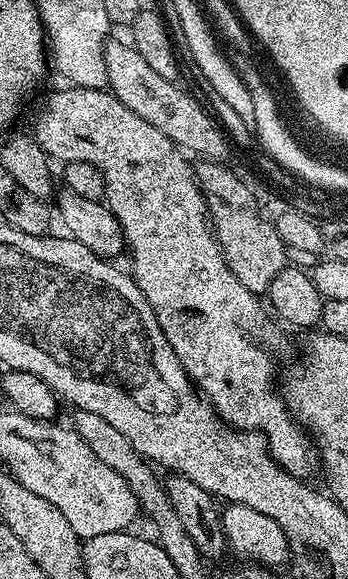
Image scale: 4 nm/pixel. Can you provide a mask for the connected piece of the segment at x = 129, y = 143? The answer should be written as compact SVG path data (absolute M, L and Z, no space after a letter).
M65 87L67 89L59 89L56 93L51 93L43 101L43 106L35 113L35 131L33 130L33 138L41 146L48 158L59 160L59 163L69 161L84 161L90 165L98 165L99 172L103 174L103 191L105 194L105 204L108 209L113 211L113 215L117 219L117 223L123 232L123 240L125 242L126 252L131 252L131 266L129 272L135 278L137 287L141 291L141 295L145 295L145 299L149 303L149 307L153 311L153 315L157 315L157 323L161 327L161 331L165 335L165 339L169 339L169 347L173 347L173 351L177 355L177 359L181 363L181 367L185 367L185 371L189 375L189 379L195 384L196 389L203 394L205 400L211 404L212 409L225 424L233 429L241 429L252 433L263 433L267 440L267 446L271 448L273 459L285 471L289 471L295 477L304 479L310 478L310 473L316 472L317 466L320 464L318 452L304 426L296 421L294 415L287 410L287 404L283 402L282 392L277 388L277 373L275 377L275 353L269 346L278 339L279 333L273 326L267 322L268 310L259 306L260 298L249 291L249 287L245 287L241 283L241 279L237 279L237 275L233 275L233 271L227 265L227 260L223 258L223 252L219 246L219 240L215 238L215 231L211 227L211 218L207 212L207 201L203 197L203 192L199 189L199 183L196 174L193 172L193 165L186 161L184 150L179 148L174 142L170 141L165 135L147 123L145 119L141 119L140 115L135 115L133 111L125 107L125 104L119 102L114 94L106 88L78 88Z

